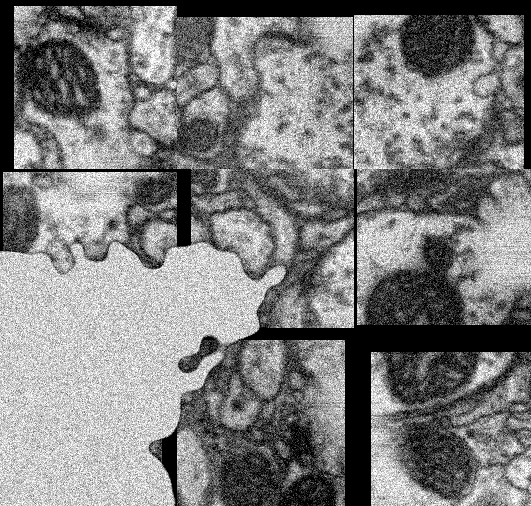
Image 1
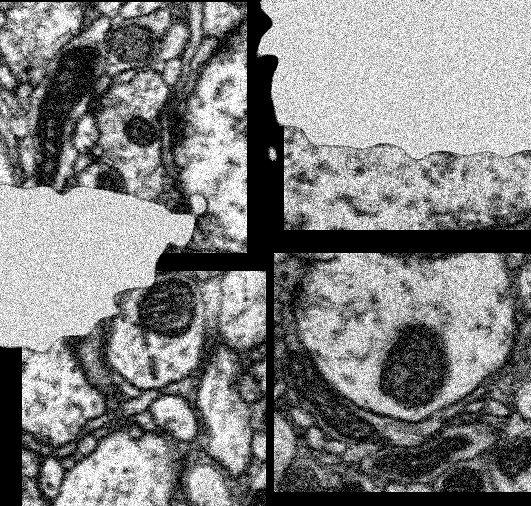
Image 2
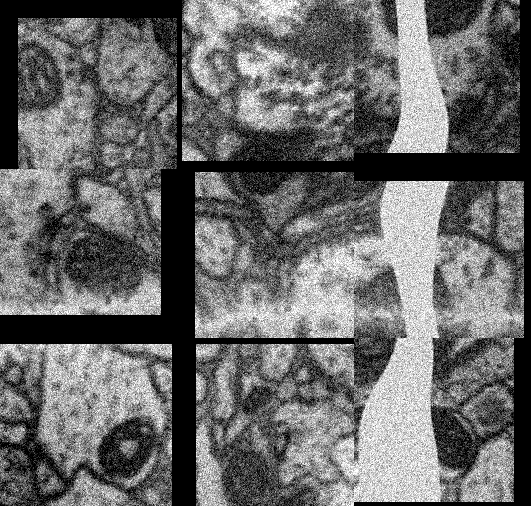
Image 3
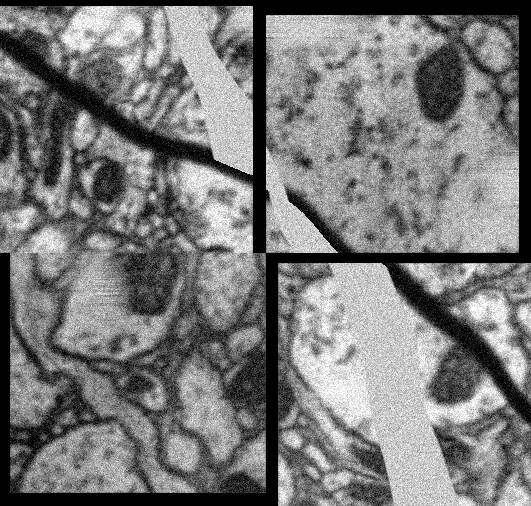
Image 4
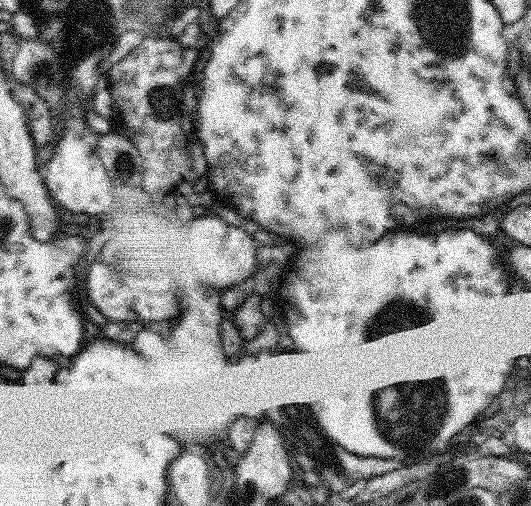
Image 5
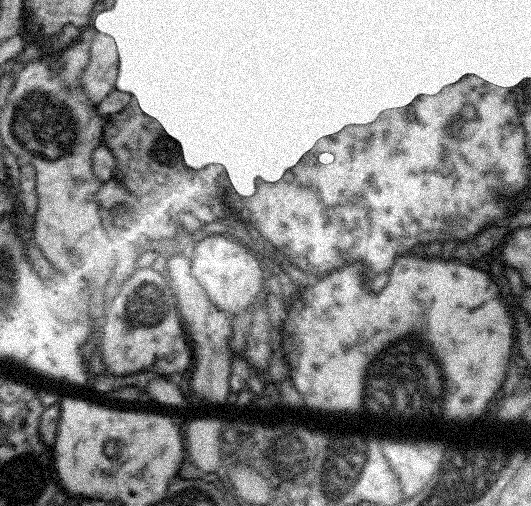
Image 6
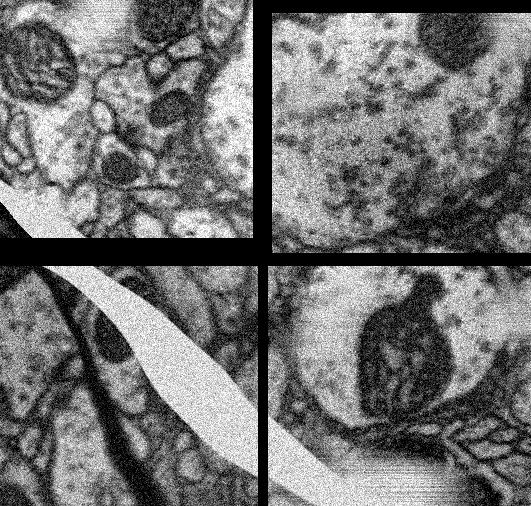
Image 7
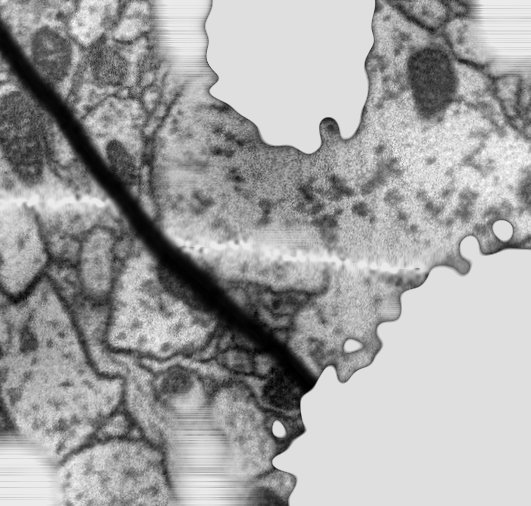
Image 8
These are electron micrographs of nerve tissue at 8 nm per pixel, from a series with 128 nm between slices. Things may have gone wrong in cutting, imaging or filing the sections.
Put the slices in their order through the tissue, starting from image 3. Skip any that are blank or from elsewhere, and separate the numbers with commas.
3, 1, 7, 6, 5, 2, 4, 8

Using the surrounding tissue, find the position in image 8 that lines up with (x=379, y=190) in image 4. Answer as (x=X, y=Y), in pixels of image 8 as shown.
(x=369, y=170)

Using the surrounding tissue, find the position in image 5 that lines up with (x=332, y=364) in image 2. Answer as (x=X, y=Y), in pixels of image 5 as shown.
(x=328, y=408)

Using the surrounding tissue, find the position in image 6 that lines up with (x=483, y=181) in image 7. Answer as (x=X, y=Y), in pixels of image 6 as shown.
(x=477, y=191)

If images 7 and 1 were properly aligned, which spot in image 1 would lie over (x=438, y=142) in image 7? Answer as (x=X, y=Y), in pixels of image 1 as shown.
(x=422, y=152)

